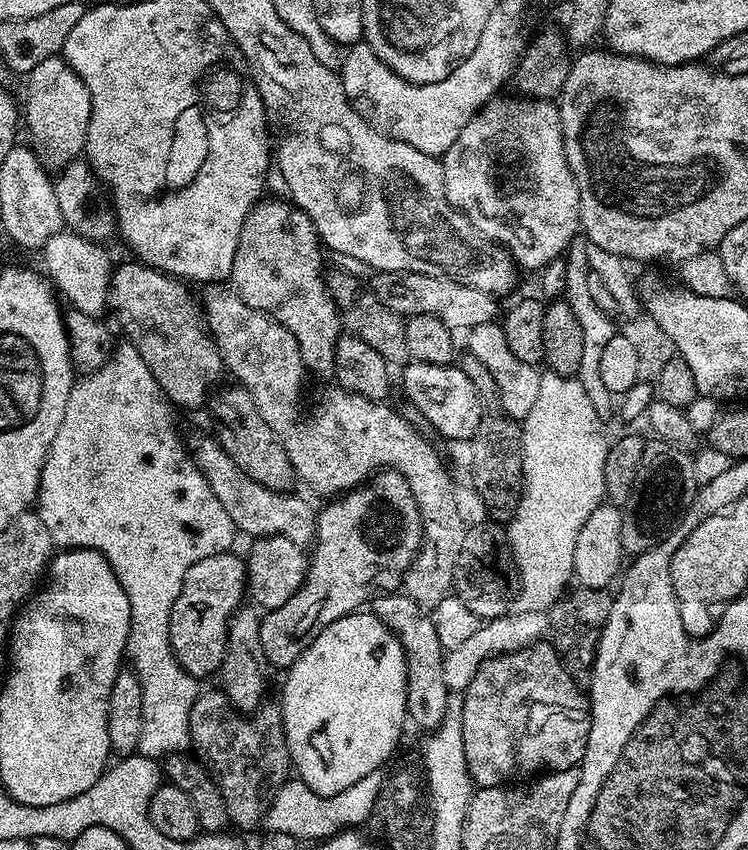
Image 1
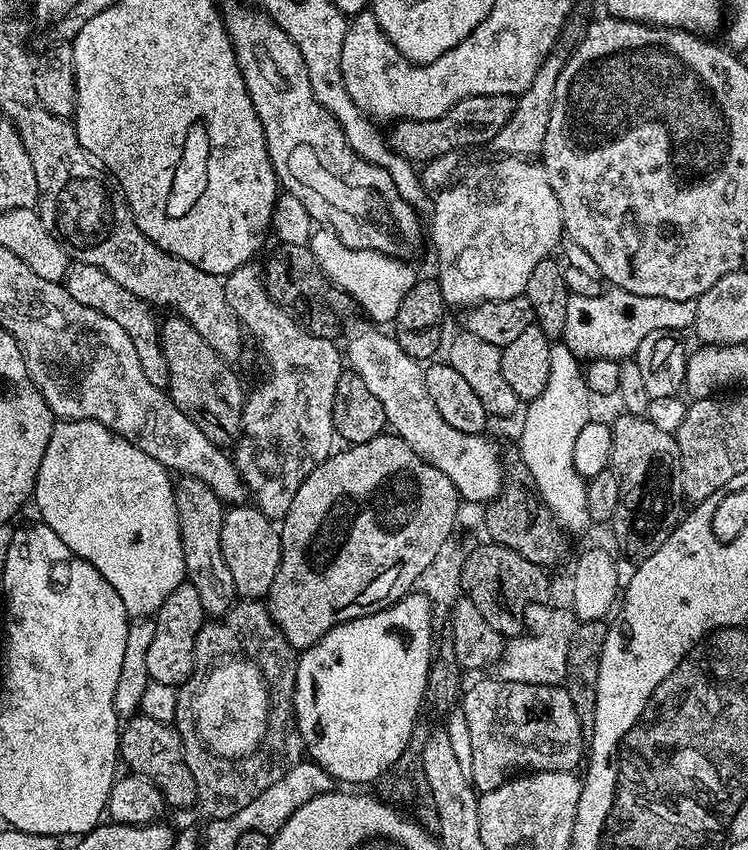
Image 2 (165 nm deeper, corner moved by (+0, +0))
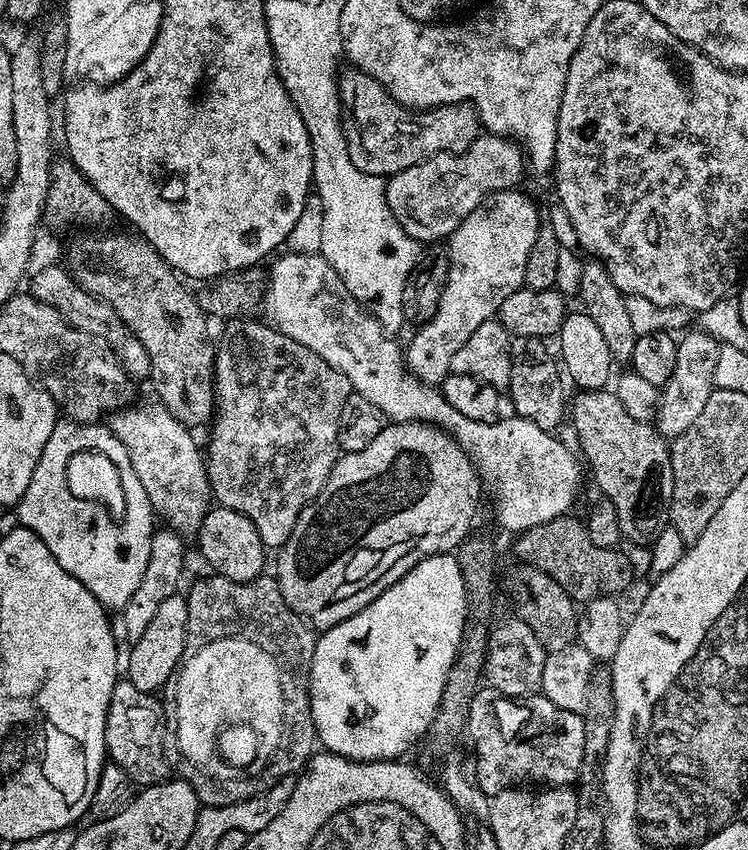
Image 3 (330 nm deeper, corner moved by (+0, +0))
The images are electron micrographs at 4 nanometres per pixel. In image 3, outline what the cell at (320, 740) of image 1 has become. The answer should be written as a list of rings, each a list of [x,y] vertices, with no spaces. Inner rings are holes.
[[[455,555],[431,556],[418,562],[390,590],[378,594],[370,606],[346,618],[346,622],[338,622],[338,626],[323,629],[308,675],[308,701],[317,741],[335,756],[370,762],[403,757],[407,748],[427,737],[440,710],[446,678],[460,653],[460,639],[466,634],[467,608]]]

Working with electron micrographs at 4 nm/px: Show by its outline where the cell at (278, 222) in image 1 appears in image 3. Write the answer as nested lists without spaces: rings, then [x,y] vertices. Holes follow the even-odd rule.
[[[241,318],[229,319],[223,326],[225,326],[224,345],[219,345],[214,365],[214,406],[216,411],[214,421],[210,426],[212,441],[209,442],[208,448],[206,444],[208,484],[212,488],[212,496],[219,507],[235,510],[249,518],[250,522],[255,525],[255,529],[258,530],[264,546],[267,549],[276,550],[290,536],[298,514],[318,495],[322,486],[326,486],[326,478],[330,478],[330,470],[336,465],[338,459],[336,443],[338,414],[342,410],[342,402],[346,402],[346,398],[353,395],[353,391],[346,374],[334,370],[334,366],[330,366],[325,360],[318,358],[318,354],[314,354],[314,350],[306,350],[306,346],[294,342],[294,338],[286,338],[276,328],[269,328],[267,323],[256,318]]]

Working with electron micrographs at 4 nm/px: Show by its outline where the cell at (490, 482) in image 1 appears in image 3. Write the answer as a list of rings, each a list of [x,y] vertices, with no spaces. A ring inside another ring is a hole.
[[[565,514],[519,533],[515,537],[517,561],[550,574],[550,578],[554,578],[554,582],[558,582],[574,602],[587,602],[599,596],[615,597],[616,592],[634,580],[630,562],[619,547],[594,546],[590,534],[586,534],[583,519],[575,520],[574,517]]]

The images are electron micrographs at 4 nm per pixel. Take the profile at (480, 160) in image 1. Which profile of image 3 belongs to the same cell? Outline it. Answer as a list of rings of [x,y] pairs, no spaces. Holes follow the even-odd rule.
[[[520,190],[494,192],[487,200],[483,200],[477,208],[460,221],[452,235],[447,237],[446,251],[448,254],[448,277],[442,290],[442,298],[438,302],[438,310],[432,320],[419,325],[409,342],[403,349],[402,357],[407,371],[424,384],[439,385],[452,372],[454,353],[482,326],[482,322],[493,319],[499,313],[502,302],[510,298],[518,289],[524,287],[523,274],[526,269],[526,258],[538,234],[542,216],[536,213],[532,200],[523,196]]]

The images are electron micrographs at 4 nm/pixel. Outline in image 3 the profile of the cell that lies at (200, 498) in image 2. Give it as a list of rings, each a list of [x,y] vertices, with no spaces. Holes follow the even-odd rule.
[[[151,403],[140,404],[137,408],[124,406],[113,411],[110,431],[116,435],[118,442],[122,442],[122,446],[126,446],[134,474],[138,474],[138,482],[142,482],[142,490],[146,490],[153,513],[159,519],[161,516],[181,537],[192,538],[202,526],[202,518],[209,510],[212,496],[206,460],[201,445],[199,448],[192,437],[193,429],[178,422],[178,418],[165,410],[163,404]]]

